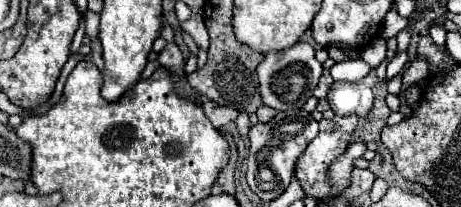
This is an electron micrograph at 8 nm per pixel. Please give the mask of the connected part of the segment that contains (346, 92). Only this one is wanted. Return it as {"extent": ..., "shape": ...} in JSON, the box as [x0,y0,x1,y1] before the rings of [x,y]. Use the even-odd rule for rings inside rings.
{"extent":[328,81,374,121],"shape":[[[336,81],[330,87],[328,103],[336,115],[356,115],[358,119],[366,121],[372,107],[374,107],[374,93],[364,83],[346,83]]]}

